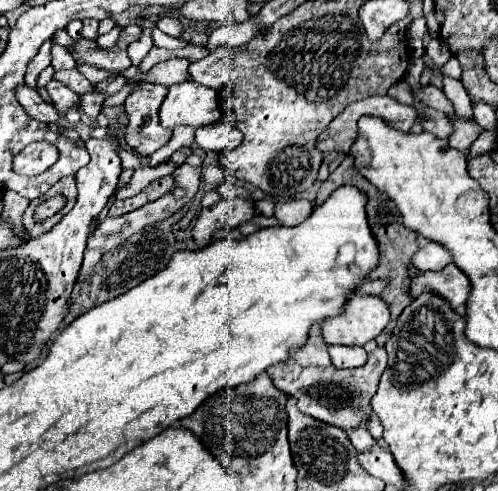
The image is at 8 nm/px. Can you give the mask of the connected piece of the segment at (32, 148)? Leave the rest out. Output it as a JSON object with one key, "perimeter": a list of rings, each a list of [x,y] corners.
{"perimeter":[[[34,142],[14,156],[12,170],[22,176],[34,176],[48,170],[56,160],[58,160],[58,150],[52,144]]]}

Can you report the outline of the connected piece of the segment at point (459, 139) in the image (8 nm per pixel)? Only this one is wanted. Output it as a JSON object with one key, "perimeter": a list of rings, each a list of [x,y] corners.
{"perimeter":[[[454,116],[452,120],[454,120],[454,134],[450,136],[448,142],[452,148],[470,156],[470,146],[478,138],[478,130],[482,130],[482,128],[478,124],[472,124],[472,122],[462,122],[458,116]]]}

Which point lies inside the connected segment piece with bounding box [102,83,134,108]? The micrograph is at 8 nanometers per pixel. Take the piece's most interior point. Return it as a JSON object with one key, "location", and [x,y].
{"location":[118,98]}

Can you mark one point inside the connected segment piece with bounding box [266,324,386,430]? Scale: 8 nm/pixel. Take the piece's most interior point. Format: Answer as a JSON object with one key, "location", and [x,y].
{"location":[341,397]}

